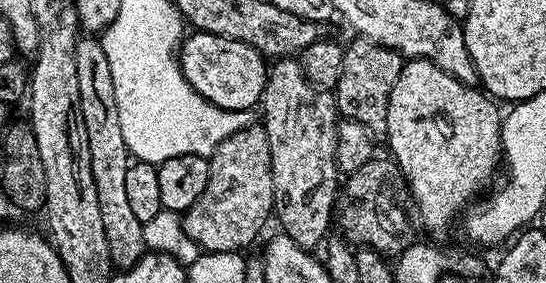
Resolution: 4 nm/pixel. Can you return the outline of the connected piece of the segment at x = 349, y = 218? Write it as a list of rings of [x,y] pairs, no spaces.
[[[374,159],[343,178],[336,199],[334,221],[338,229],[340,225],[339,232],[349,242],[378,251],[385,258],[395,259],[406,247],[417,244],[418,237],[412,226],[414,213],[406,200],[406,185],[402,180],[400,166],[395,160],[387,160]]]

